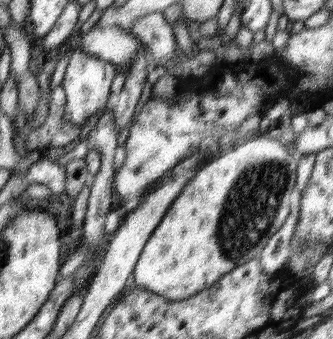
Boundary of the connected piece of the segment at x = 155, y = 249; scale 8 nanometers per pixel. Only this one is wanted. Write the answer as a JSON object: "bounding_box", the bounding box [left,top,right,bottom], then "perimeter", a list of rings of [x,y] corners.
{"bounding_box":[132,133,300,301],"perimeter":[[[258,133],[213,155],[172,201],[169,211],[148,238],[132,272],[137,287],[160,294],[170,301],[180,301],[213,286],[236,266],[257,257],[290,213],[300,157],[279,140]]]}

